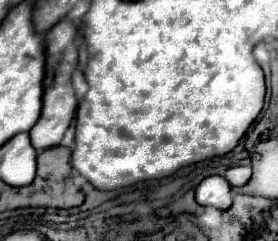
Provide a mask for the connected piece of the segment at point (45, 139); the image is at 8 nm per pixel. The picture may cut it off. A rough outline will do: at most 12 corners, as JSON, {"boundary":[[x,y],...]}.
{"boundary":[[76,28],[44,38],[42,114],[30,130],[38,154],[60,144],[76,110],[70,74]]}

